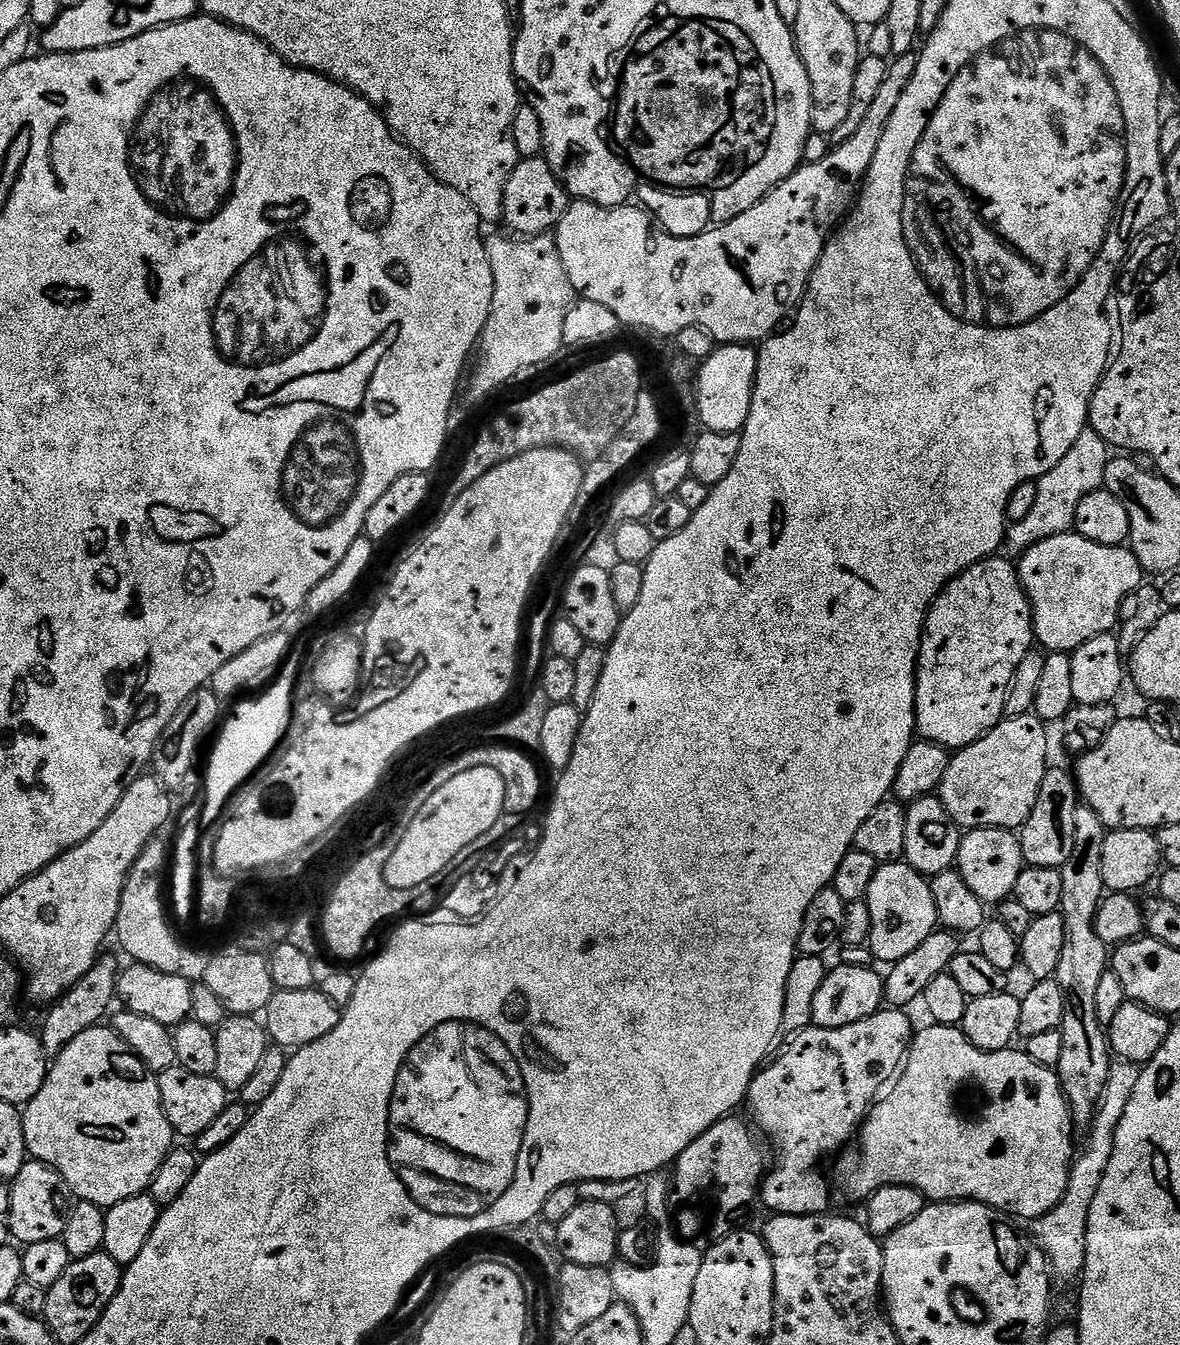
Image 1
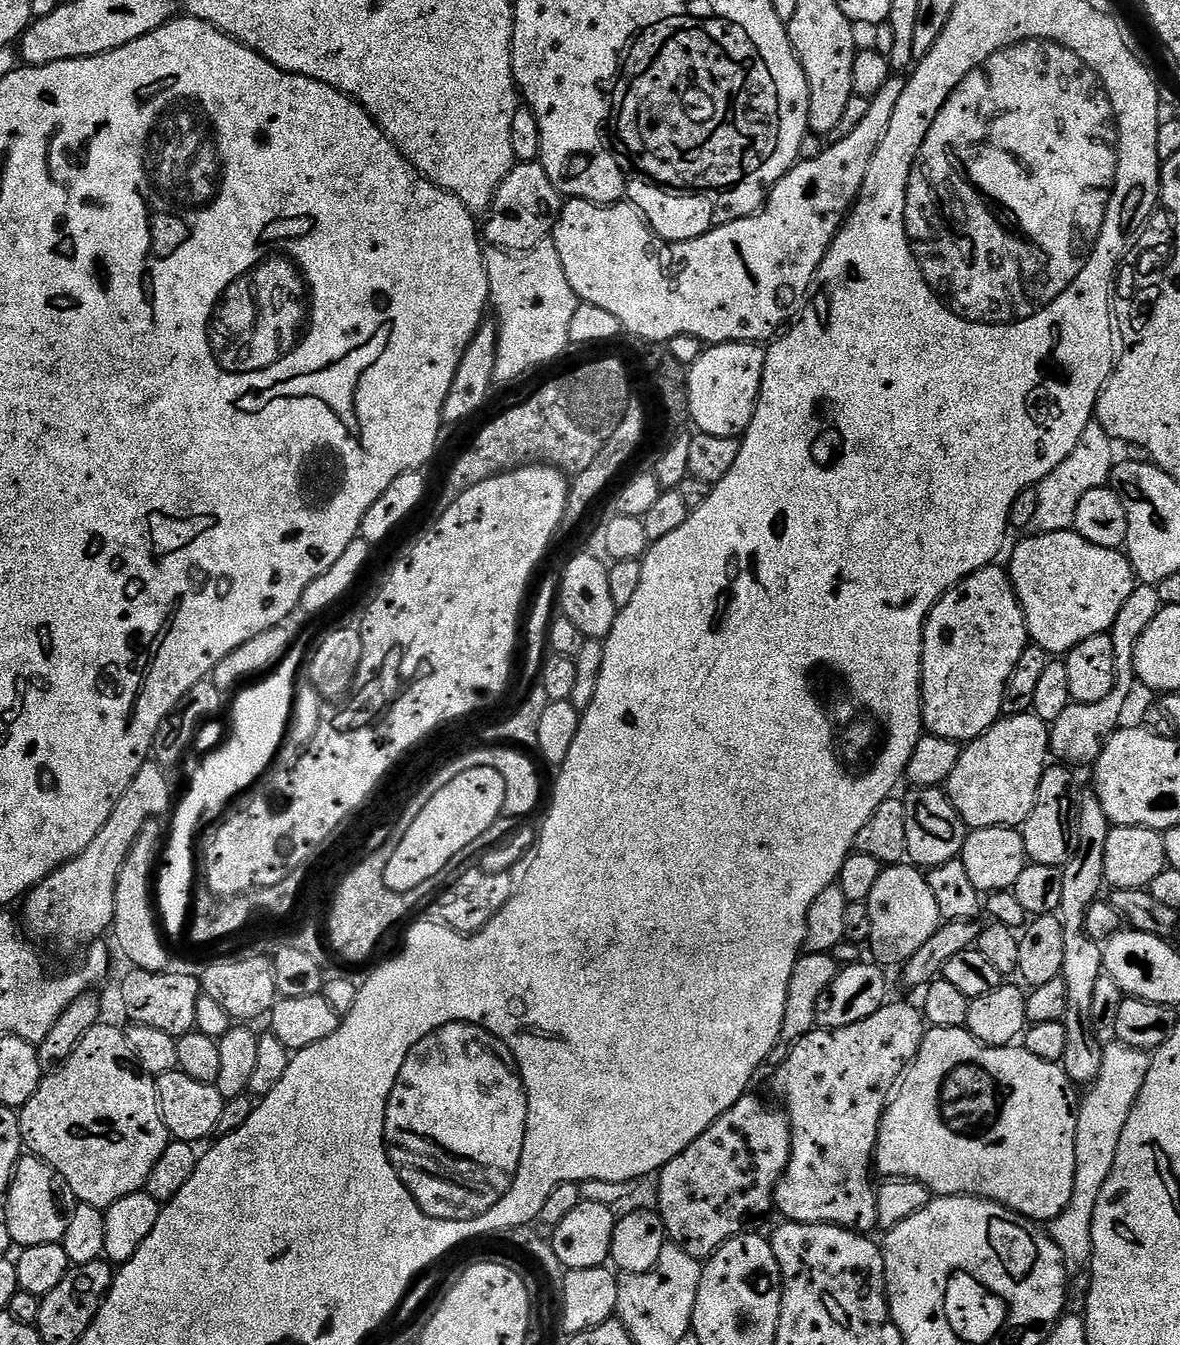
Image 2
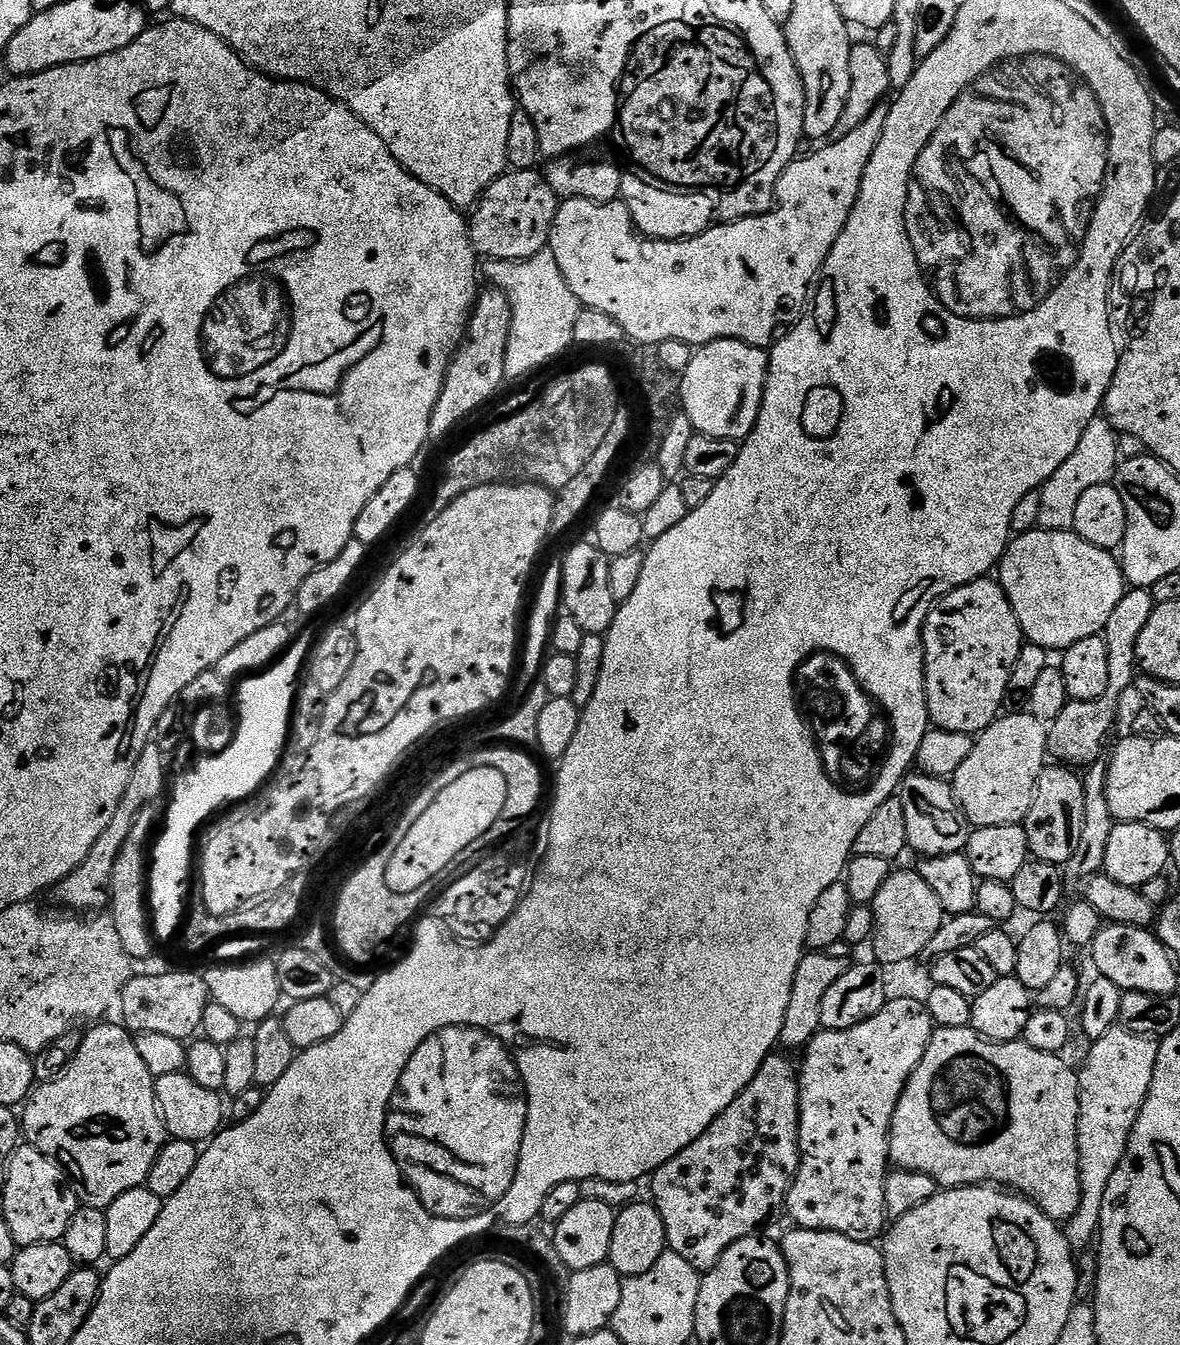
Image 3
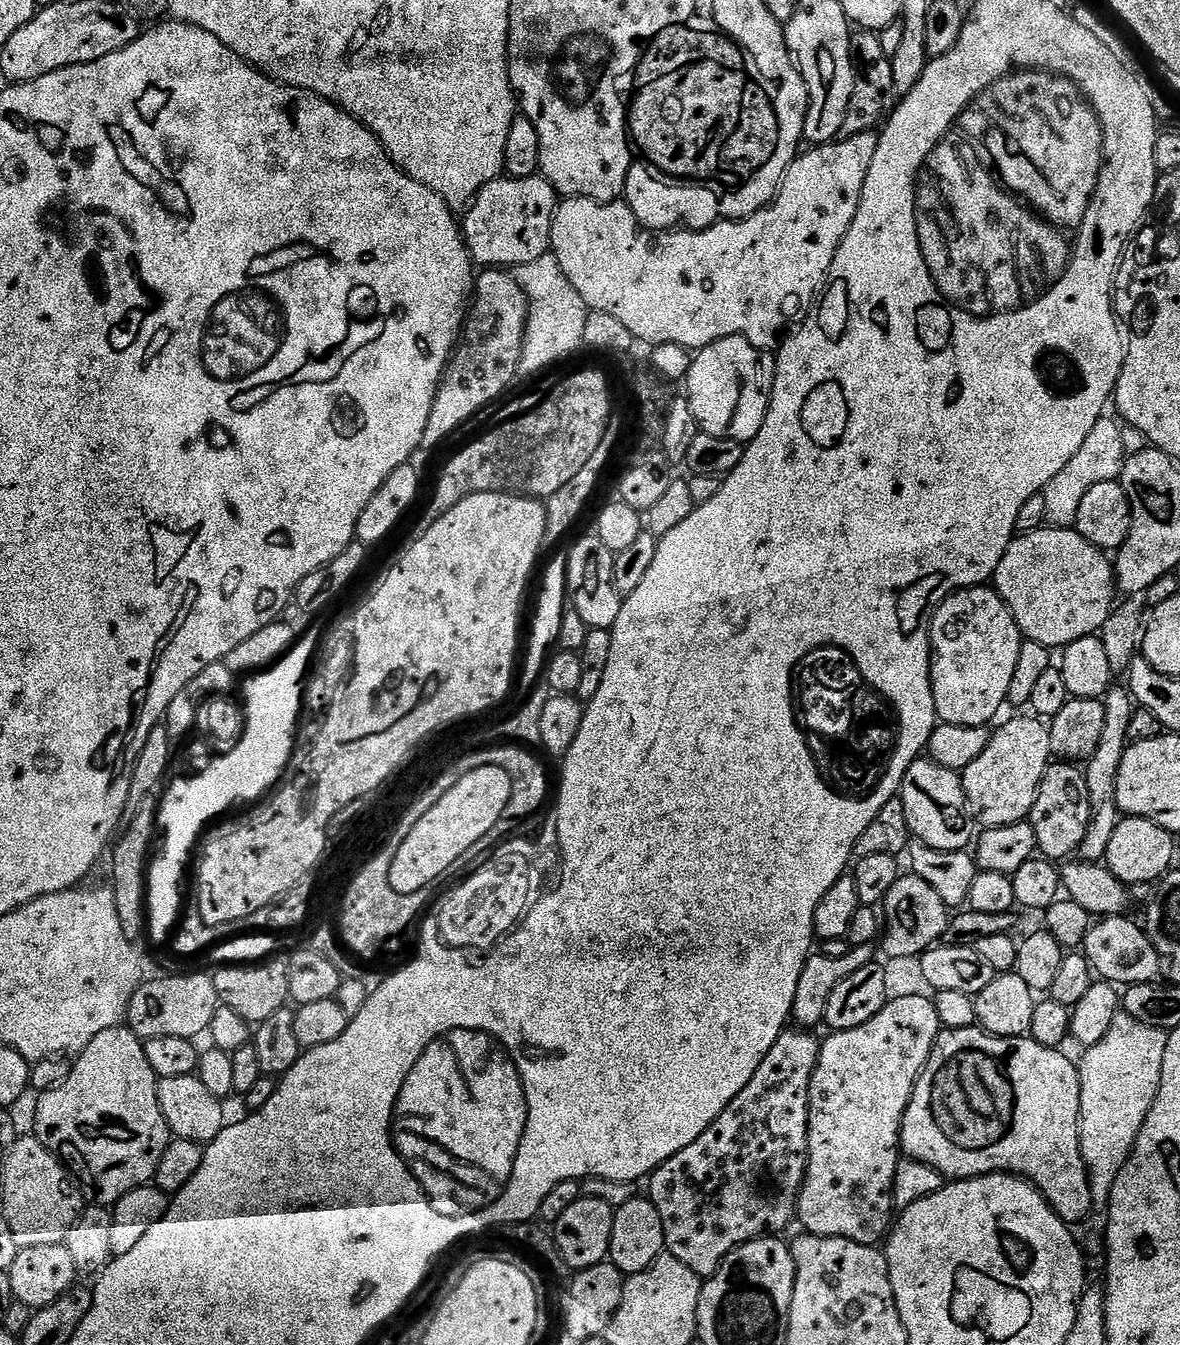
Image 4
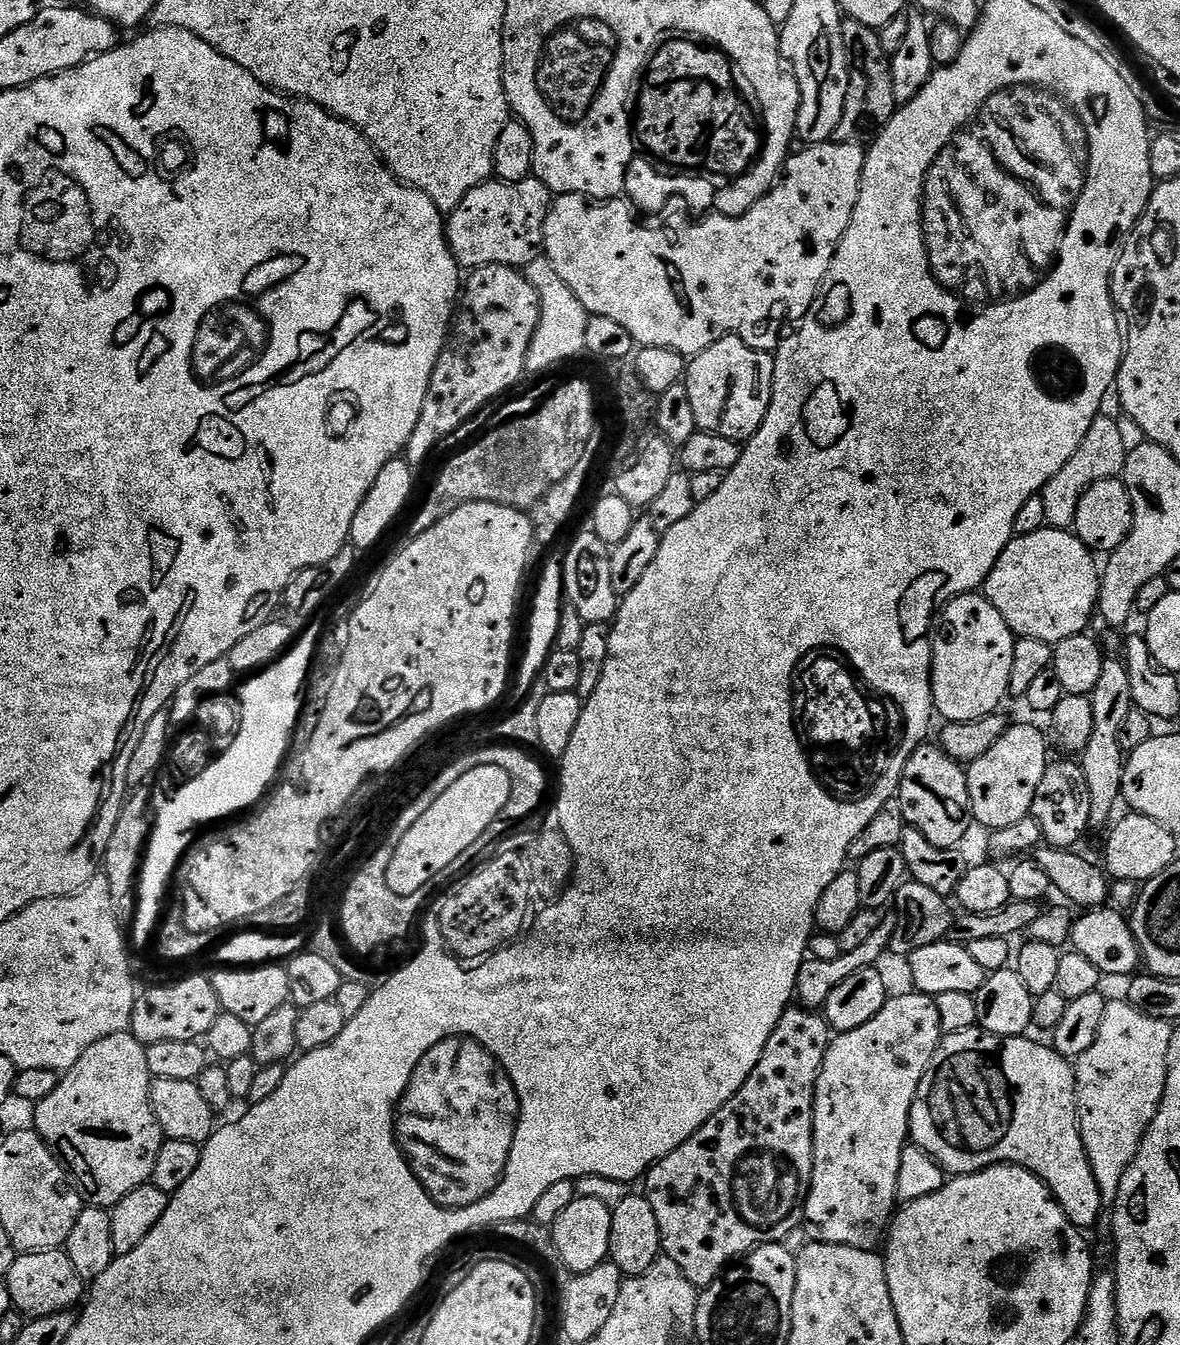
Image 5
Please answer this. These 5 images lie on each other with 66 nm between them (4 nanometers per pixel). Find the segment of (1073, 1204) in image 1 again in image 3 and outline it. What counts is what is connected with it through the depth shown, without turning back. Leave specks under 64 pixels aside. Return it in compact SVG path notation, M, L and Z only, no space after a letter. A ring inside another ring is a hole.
M1123 1026L1102 1034L1091 1045L1084 1069L1079 1069L1080 1097L1078 1098L1078 1170L1080 1171L1080 1202L1074 1218L1066 1221L1064 1237L1080 1250L1097 1239L1102 1218L1102 1198L1106 1186L1126 1154L1134 1122L1146 1102L1150 1082L1154 1082L1154 1066L1158 1062L1159 1043L1153 1037L1139 1036Z

